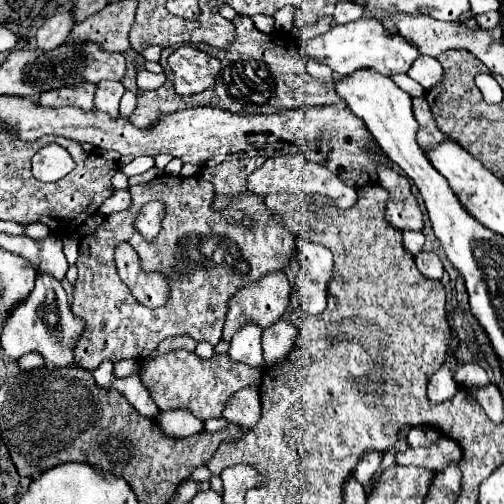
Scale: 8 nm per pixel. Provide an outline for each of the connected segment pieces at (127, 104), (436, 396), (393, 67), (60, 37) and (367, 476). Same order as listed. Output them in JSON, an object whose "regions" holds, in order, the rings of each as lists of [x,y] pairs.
{"regions":[[[[126,90],[120,101],[120,116],[126,120],[129,120],[131,114],[133,113],[133,110],[136,108],[136,105],[136,94],[132,91]]],[[[447,354],[441,370],[431,376],[429,386],[427,386],[429,404],[445,402],[457,394],[457,382],[453,380],[453,372],[451,372],[451,368],[455,368],[455,364],[457,364],[457,358],[453,354]]],[[[359,18],[347,24],[333,24],[329,32],[305,40],[301,44],[301,50],[307,58],[313,58],[329,66],[339,76],[347,76],[359,68],[375,68],[379,74],[385,76],[405,74],[419,56],[419,52],[411,44],[407,44],[407,40],[403,40],[401,34],[391,34],[383,28],[383,24],[379,24],[379,20],[367,20],[367,18]]],[[[69,10],[57,12],[53,18],[45,20],[45,24],[37,30],[37,34],[35,34],[37,44],[35,44],[35,48],[43,50],[43,52],[55,50],[59,44],[65,42],[65,38],[69,36],[73,24],[75,22],[71,22],[71,12]]],[[[367,450],[367,452],[361,456],[359,464],[355,466],[353,476],[355,476],[355,478],[363,484],[363,486],[367,486],[367,484],[371,482],[373,474],[377,472],[377,468],[379,468],[381,460],[383,460],[383,452],[377,452],[377,450]]]]}

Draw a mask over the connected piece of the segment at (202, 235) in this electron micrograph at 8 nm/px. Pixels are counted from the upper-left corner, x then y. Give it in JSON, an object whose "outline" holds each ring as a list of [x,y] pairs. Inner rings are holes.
{"outline":[[[201,174],[189,178],[153,178],[147,184],[131,186],[129,194],[131,206],[127,210],[105,216],[101,226],[79,242],[79,278],[73,286],[71,310],[87,322],[87,332],[83,332],[79,346],[75,348],[75,366],[85,370],[95,370],[103,360],[145,360],[155,352],[157,344],[169,336],[187,334],[195,342],[209,342],[215,346],[221,340],[229,300],[267,272],[283,270],[297,252],[295,238],[269,214],[263,200],[255,194],[239,194],[231,200],[227,212],[215,212],[213,184]],[[151,200],[165,204],[165,220],[157,240],[147,244],[135,232],[133,220],[135,212]],[[245,214],[255,220],[255,228],[243,230],[239,226],[239,220]],[[121,242],[129,242],[135,248],[141,268],[153,268],[169,280],[169,300],[161,308],[145,308],[137,304],[127,286],[115,276],[113,252]]]}

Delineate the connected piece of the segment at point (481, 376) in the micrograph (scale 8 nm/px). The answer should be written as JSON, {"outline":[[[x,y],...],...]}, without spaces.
{"outline":[[[459,362],[455,368],[455,376],[457,380],[461,380],[461,384],[471,384],[471,388],[479,388],[489,382],[487,372],[475,362]]]}

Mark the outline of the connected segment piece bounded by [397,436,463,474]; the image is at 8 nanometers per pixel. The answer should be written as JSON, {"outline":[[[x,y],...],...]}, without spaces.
{"outline":[[[441,436],[439,442],[427,446],[427,448],[407,448],[405,452],[397,454],[397,464],[401,466],[419,466],[419,468],[427,468],[433,474],[443,472],[445,466],[449,466],[451,462],[455,464],[455,460],[459,462],[463,458],[461,446],[449,438],[449,436]]]}

